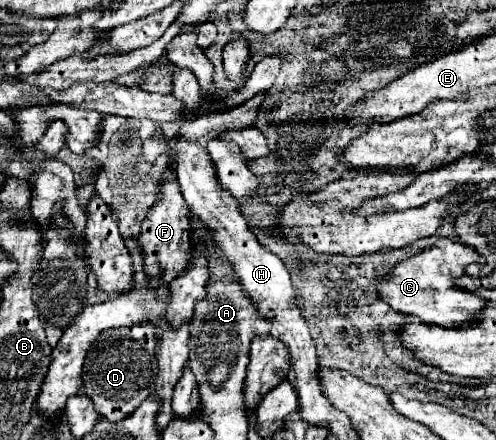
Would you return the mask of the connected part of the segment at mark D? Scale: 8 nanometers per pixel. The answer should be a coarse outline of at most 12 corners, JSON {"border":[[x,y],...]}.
{"border":[[155,325],[103,331],[83,393],[99,417],[131,415],[157,379]]}

